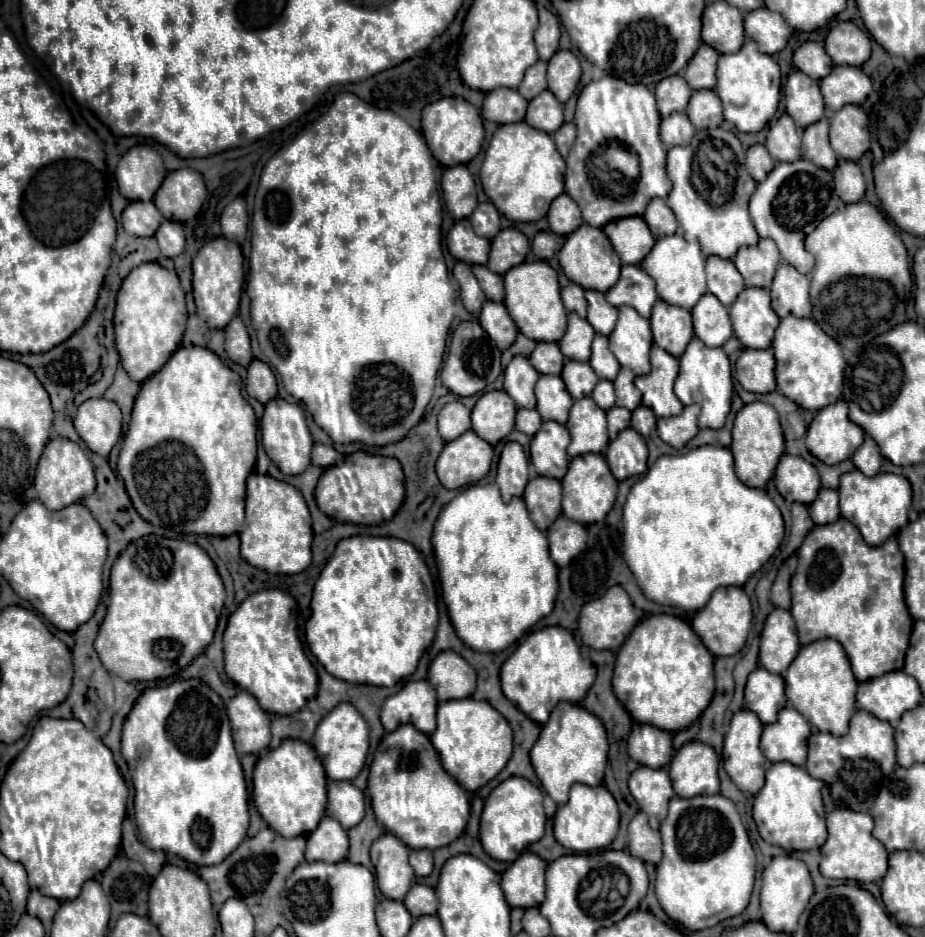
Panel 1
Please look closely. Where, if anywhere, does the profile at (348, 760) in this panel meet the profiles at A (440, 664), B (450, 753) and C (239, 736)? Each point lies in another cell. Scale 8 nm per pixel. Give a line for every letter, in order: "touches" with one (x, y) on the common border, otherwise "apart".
A: apart
B: apart
C: apart

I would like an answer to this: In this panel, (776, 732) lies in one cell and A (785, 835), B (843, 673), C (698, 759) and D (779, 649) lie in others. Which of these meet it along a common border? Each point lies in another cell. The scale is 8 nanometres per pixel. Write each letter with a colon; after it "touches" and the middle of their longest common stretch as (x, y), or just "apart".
A: touches (786, 761)
B: touches (802, 715)
C: apart
D: apart

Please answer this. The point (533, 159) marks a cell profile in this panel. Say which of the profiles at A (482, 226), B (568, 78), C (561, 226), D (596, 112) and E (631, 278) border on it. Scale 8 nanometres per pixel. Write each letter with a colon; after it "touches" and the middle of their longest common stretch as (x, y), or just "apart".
A: touches (495, 207)
B: apart
C: touches (551, 201)
D: touches (564, 174)
E: apart

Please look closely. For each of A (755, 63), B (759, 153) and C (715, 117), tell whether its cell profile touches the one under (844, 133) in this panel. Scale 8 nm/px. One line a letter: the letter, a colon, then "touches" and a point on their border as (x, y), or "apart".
A: apart
B: apart
C: apart

